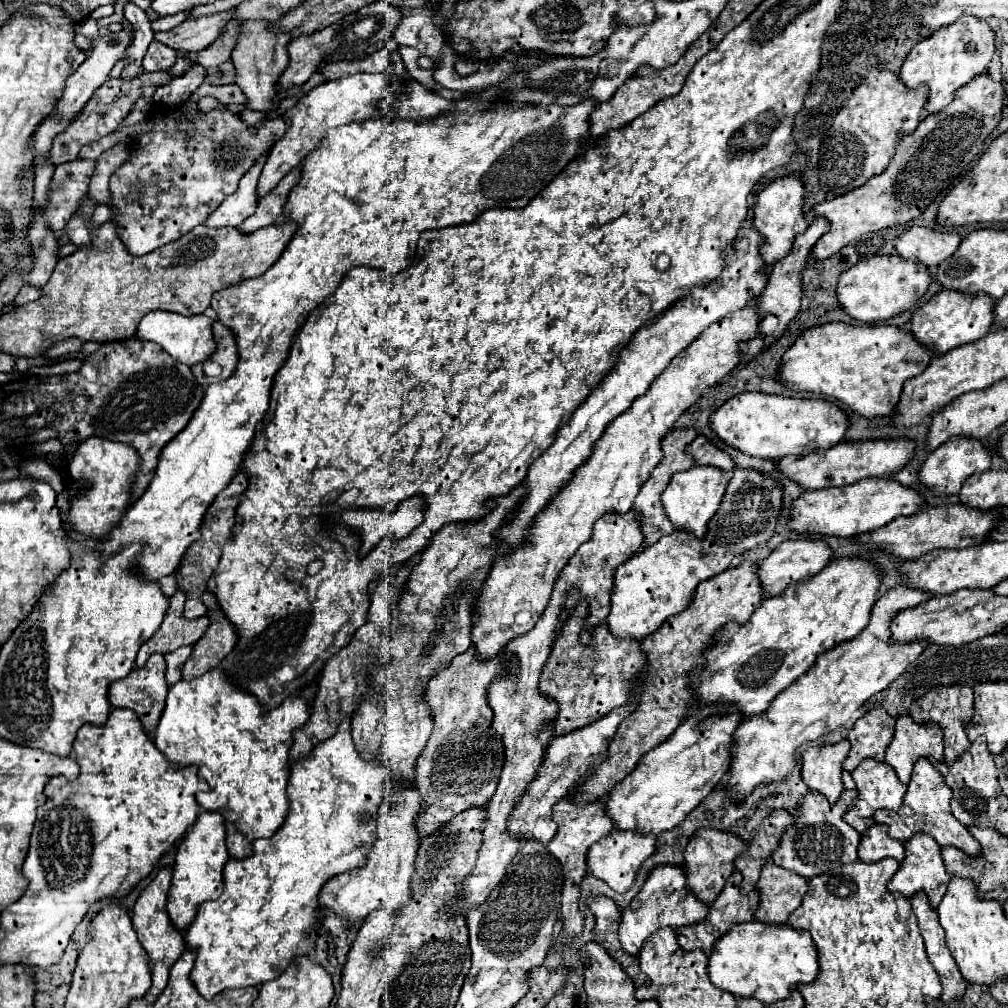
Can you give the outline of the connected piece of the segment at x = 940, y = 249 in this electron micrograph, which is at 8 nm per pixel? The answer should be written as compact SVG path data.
M910 226L896 238L896 252L902 258L918 258L930 268L952 256L958 246L960 234L956 230L934 230L926 226Z

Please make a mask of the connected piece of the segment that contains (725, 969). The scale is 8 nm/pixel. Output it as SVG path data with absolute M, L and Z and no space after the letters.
M750 920L732 926L710 950L708 956L708 976L716 988L722 988L734 996L754 996L762 1004L772 1004L784 1000L800 982L812 982L818 976L816 948L808 930L798 930L788 924L760 924L760 920Z

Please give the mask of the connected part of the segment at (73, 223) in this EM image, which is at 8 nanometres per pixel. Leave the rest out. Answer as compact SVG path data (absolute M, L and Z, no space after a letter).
M74 214L74 216L68 220L68 224L66 224L66 238L68 238L70 242L74 242L78 248L88 246L90 240L92 240L92 236L94 236L94 232L96 232L96 230L92 230L92 232L88 230L88 220L90 220L90 218L82 218L82 216Z

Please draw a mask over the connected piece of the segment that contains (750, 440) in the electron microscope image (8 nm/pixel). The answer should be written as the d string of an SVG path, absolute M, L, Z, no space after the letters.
M742 392L712 414L714 432L732 448L758 458L780 460L788 454L826 450L844 440L848 416L842 408L820 398L788 398L764 392Z

